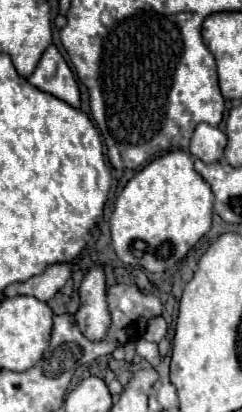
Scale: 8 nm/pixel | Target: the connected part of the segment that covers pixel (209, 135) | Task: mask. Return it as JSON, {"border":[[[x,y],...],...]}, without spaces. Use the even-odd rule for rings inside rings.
{"border":[[[202,122],[196,126],[188,150],[202,162],[218,162],[224,156],[224,148],[226,148],[226,134]]]}

